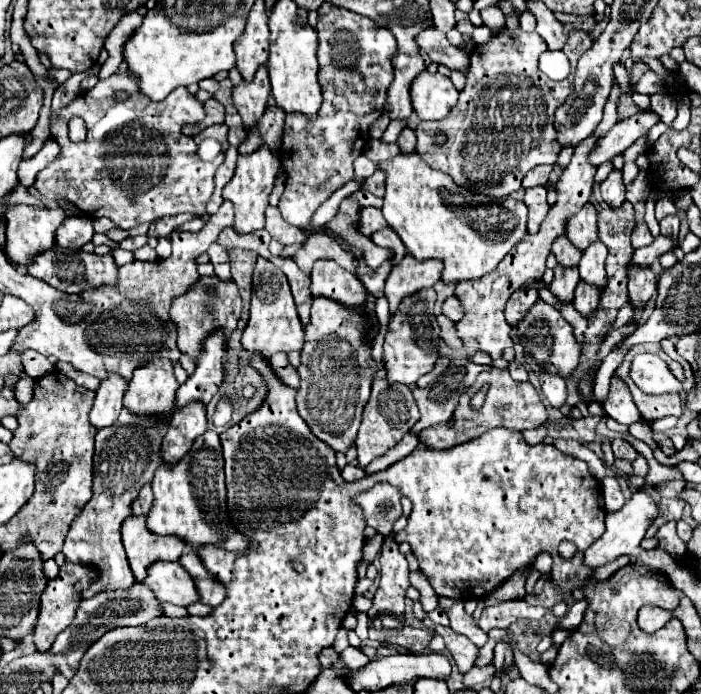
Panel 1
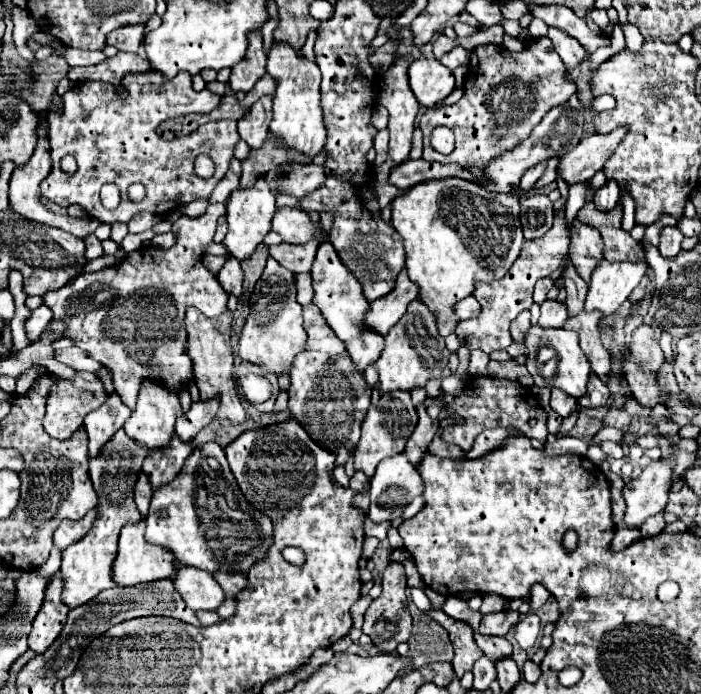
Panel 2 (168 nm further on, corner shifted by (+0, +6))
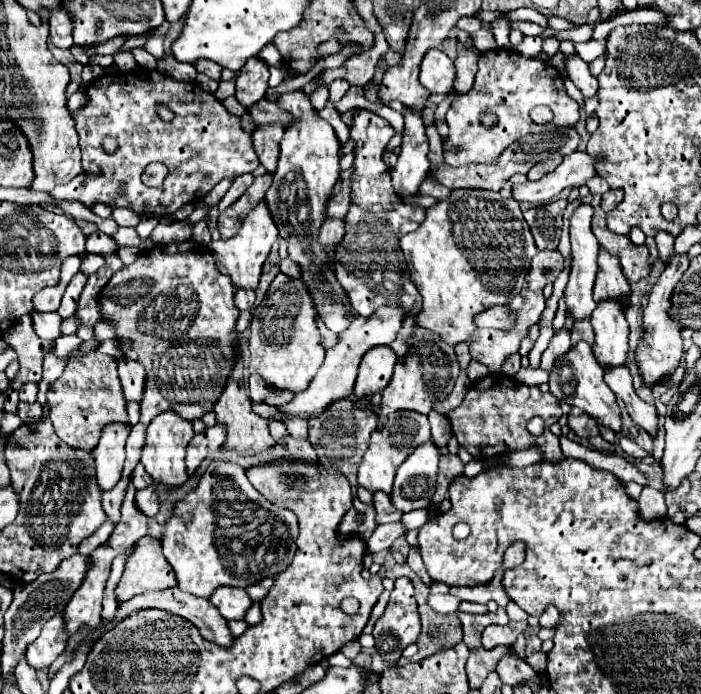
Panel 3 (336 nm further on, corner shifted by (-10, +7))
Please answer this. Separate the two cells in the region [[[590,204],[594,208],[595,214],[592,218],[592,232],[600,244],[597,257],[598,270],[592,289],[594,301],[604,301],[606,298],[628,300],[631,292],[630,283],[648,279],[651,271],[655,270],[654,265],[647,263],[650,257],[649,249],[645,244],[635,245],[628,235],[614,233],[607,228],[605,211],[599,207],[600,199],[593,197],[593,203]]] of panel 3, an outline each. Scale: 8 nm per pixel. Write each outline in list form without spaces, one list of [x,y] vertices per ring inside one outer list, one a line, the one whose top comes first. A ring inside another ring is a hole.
[[[593,197],[593,203],[590,204],[595,214],[592,218],[592,232],[600,246],[619,259],[623,274],[630,283],[648,279],[655,266],[647,263],[650,257],[647,245],[635,245],[628,235],[610,231],[605,211],[599,207],[600,199]]]
[[[600,246],[597,263],[598,270],[592,289],[594,301],[604,301],[606,298],[628,300],[631,292],[630,282],[623,274],[619,259]]]

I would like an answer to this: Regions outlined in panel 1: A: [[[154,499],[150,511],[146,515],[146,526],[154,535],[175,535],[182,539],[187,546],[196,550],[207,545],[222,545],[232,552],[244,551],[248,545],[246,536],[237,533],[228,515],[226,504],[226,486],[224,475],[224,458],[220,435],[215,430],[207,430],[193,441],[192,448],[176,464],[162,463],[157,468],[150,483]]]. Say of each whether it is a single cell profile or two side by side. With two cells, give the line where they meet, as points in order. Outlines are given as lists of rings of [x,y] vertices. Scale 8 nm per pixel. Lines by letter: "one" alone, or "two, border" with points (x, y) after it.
A: one

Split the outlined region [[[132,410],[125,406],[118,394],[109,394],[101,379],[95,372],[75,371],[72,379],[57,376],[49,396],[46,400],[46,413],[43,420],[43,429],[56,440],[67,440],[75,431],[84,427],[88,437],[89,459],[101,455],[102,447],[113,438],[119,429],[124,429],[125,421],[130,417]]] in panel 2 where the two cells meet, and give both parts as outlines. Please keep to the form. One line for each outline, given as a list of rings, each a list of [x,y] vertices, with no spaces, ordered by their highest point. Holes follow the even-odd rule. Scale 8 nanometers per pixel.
[[[75,371],[72,379],[57,376],[46,400],[43,429],[56,440],[71,438],[75,431],[84,427],[85,416],[97,409],[98,406],[102,406],[107,401],[108,395],[109,393],[95,372]]]
[[[109,394],[102,406],[89,412],[84,419],[84,429],[88,437],[89,459],[101,455],[102,447],[113,438],[119,429],[124,429],[125,421],[132,410],[125,406],[118,394]]]

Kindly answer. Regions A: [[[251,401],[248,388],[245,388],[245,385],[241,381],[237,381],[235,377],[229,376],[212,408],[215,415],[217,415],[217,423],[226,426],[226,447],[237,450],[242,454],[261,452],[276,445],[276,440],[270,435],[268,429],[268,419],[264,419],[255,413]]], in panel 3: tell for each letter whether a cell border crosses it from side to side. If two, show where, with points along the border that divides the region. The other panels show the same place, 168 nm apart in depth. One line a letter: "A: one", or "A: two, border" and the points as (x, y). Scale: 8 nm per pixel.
A: one

